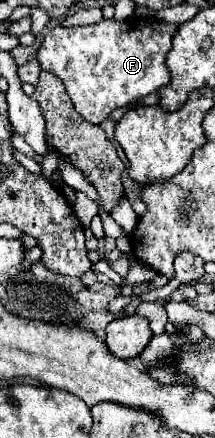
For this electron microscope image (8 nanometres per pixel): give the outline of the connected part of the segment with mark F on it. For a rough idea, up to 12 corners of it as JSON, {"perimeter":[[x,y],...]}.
{"perimeter":[[176,25],[54,27],[38,49],[90,123],[170,81]]}

